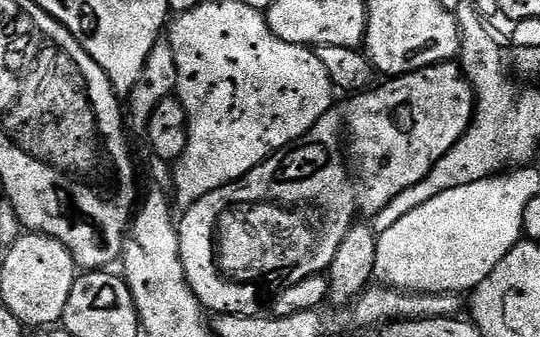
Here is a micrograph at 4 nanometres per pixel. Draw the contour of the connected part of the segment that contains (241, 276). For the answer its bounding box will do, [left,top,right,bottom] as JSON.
[176,62,476,315]

